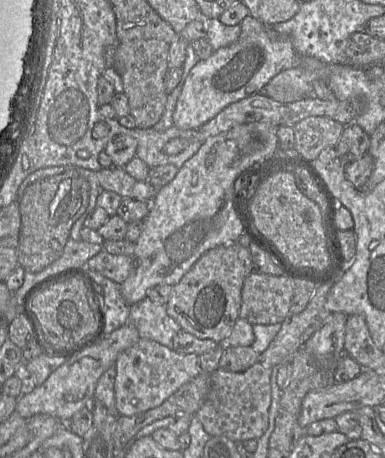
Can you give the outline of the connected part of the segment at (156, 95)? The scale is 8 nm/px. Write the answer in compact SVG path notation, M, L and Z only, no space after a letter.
M159 39L132 40L116 45L114 68L122 78L130 114L139 128L152 128L162 117L169 95L165 87L168 56L169 44Z

